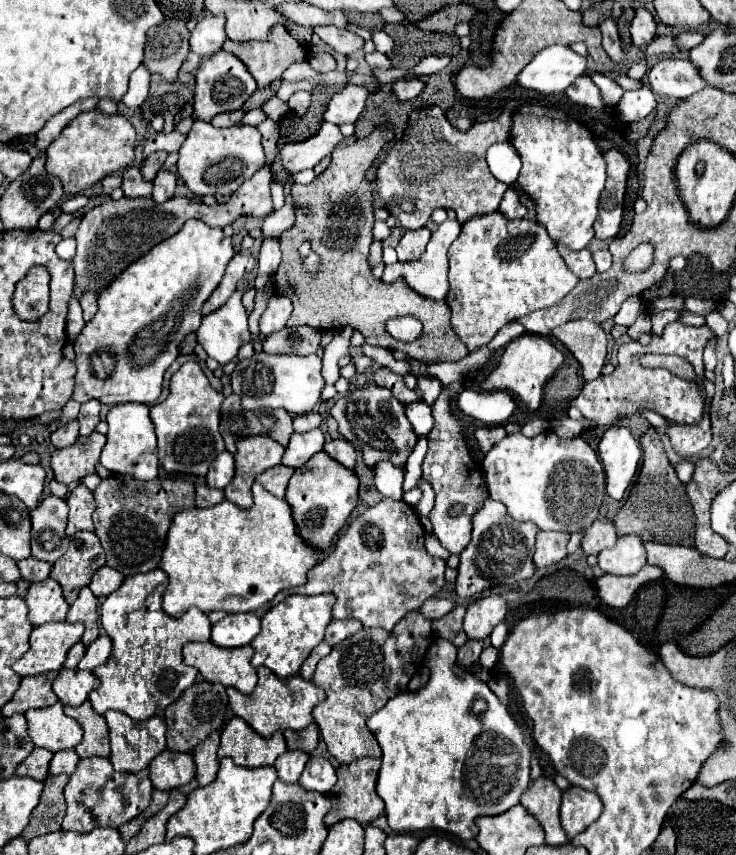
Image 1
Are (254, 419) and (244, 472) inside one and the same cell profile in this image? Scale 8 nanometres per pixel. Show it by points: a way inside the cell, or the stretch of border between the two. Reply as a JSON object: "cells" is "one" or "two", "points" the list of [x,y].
{"cells":"two","points":[[234,455],[236,454],[237,442],[241,438],[246,438],[247,436],[271,436],[273,440],[276,440],[279,444],[282,444],[285,447]]}

